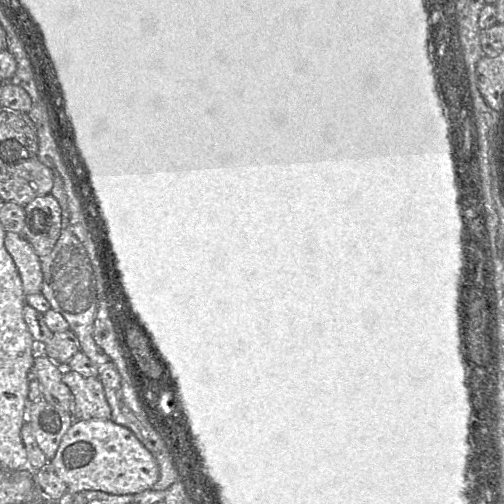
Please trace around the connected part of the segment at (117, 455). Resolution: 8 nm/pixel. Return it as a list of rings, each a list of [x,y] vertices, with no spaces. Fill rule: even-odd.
[[[76,420],[63,436],[53,459],[48,461],[57,476],[66,484],[67,491],[102,491],[113,495],[136,494],[149,490],[156,483],[159,468],[152,454],[128,428],[109,420]]]

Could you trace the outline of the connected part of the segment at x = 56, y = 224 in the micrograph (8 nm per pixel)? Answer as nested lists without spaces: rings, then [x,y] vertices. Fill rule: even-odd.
[[[51,195],[40,196],[24,206],[25,225],[21,236],[40,258],[48,255],[60,236],[62,210]]]

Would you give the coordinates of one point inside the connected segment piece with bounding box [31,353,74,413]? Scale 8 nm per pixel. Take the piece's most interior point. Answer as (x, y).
(54, 391)

